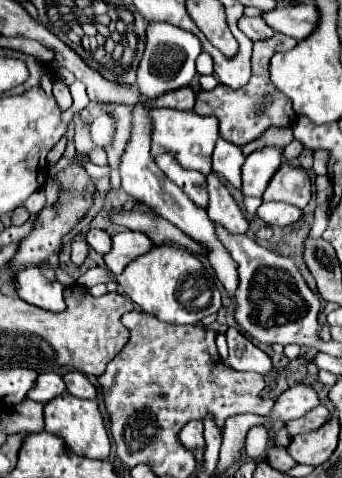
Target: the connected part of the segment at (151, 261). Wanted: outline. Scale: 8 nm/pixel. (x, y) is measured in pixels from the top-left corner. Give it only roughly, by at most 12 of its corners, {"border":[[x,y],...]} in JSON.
{"border":[[154,247],[108,279],[142,311],[194,325],[222,307],[212,271],[180,247]]}

